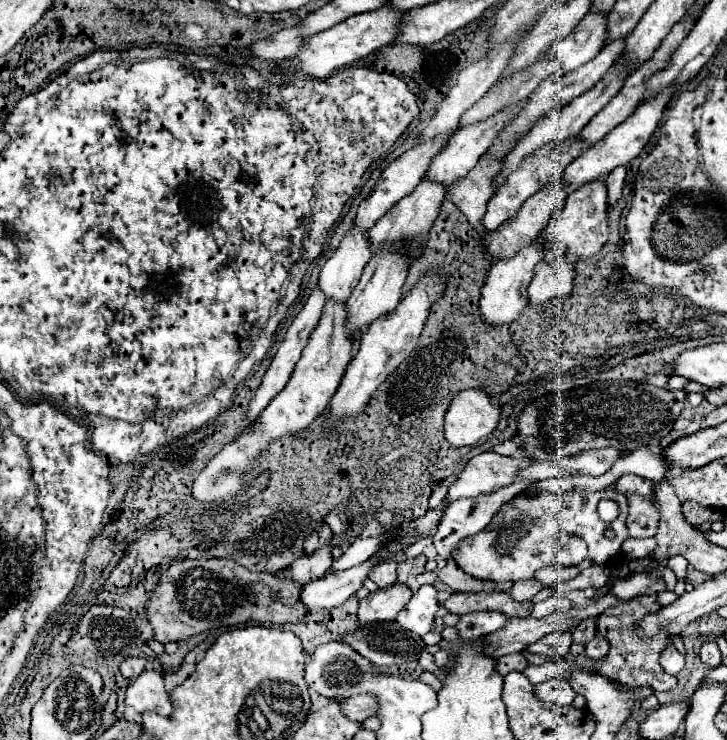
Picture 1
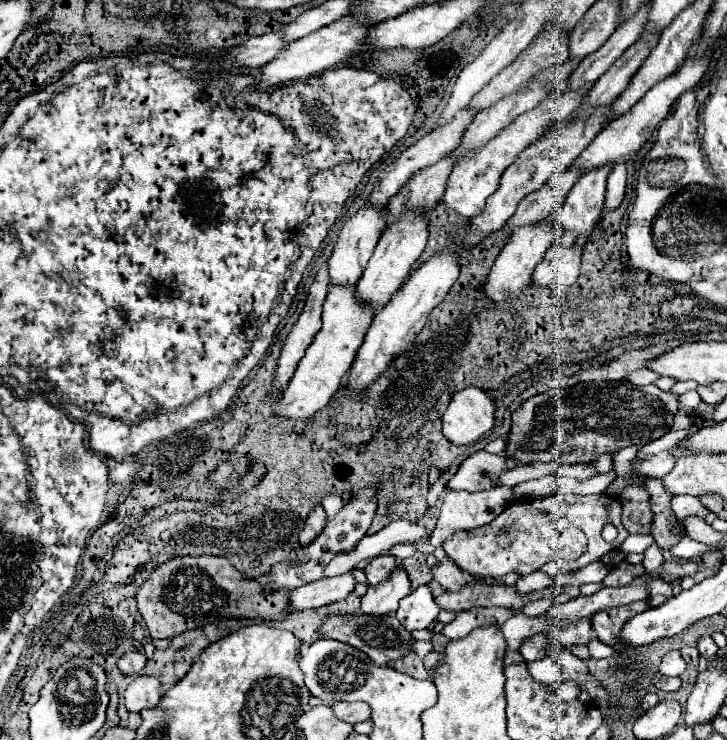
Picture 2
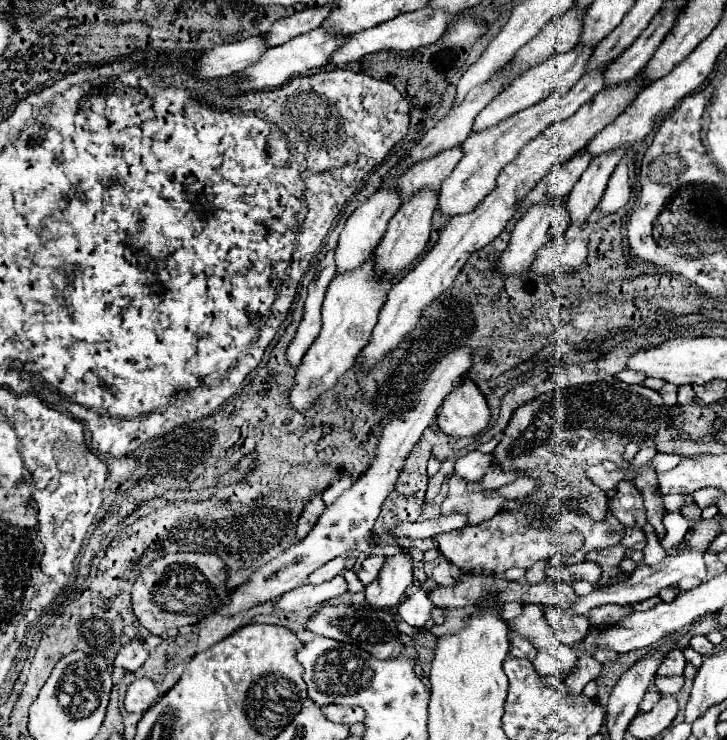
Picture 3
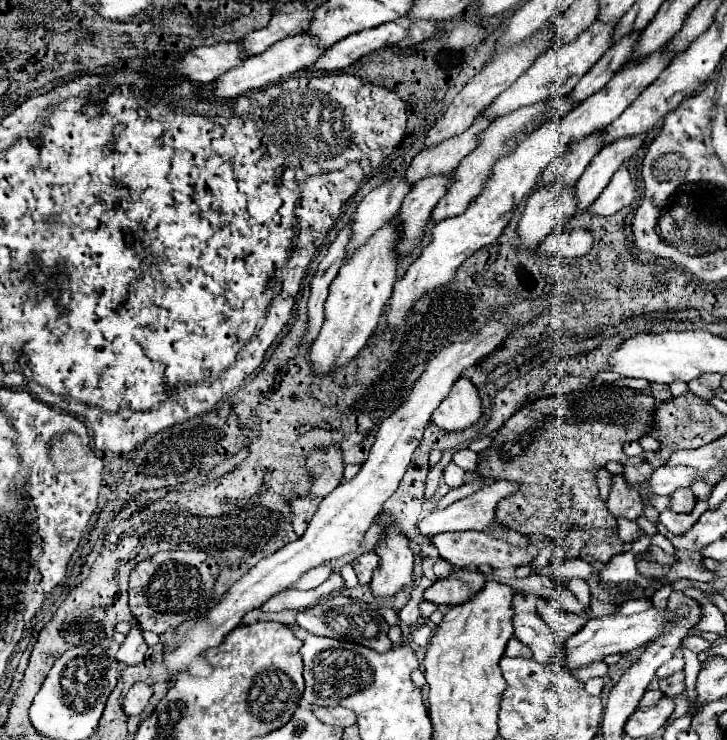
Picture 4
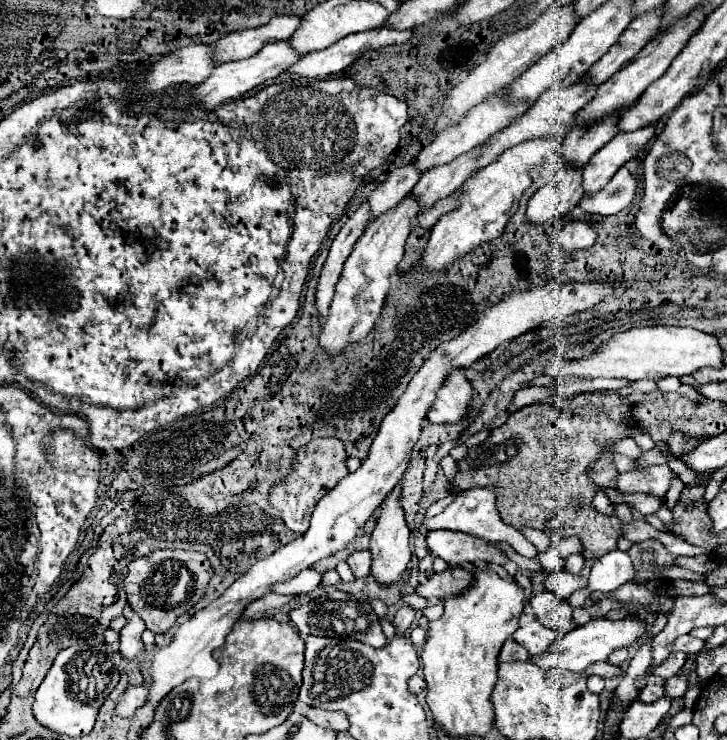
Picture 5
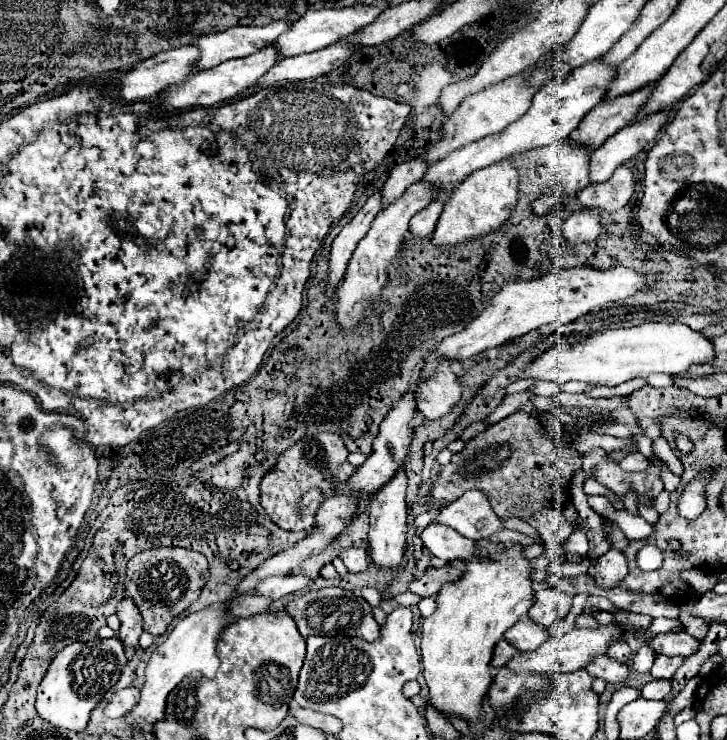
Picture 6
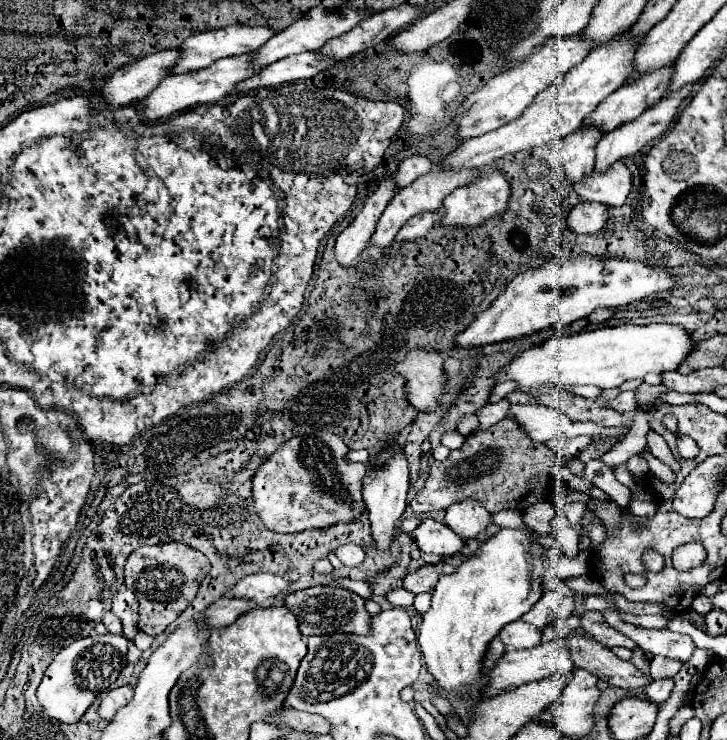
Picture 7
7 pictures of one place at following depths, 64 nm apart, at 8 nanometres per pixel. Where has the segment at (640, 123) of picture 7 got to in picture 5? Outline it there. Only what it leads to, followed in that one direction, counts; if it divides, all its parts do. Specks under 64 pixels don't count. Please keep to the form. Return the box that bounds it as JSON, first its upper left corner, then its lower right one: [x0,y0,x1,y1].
[582,128,654,194]

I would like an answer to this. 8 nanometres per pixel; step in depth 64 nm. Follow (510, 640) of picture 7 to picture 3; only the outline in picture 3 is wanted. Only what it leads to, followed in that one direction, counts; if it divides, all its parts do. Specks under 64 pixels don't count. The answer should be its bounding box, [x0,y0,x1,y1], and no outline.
[514,604,578,678]

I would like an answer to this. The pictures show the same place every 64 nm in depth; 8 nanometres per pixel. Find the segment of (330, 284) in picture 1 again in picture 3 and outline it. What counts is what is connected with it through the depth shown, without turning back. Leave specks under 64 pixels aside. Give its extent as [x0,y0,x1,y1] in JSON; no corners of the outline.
[336,190,400,274]

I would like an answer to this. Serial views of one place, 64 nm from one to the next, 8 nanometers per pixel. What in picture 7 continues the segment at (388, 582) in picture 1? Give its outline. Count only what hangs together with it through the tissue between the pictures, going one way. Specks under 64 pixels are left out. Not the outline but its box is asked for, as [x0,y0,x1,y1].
[334,544,366,568]

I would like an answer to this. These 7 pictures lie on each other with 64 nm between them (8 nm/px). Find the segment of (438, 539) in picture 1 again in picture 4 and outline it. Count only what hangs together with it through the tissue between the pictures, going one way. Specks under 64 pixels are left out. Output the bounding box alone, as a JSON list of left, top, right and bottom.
[444,462,464,488]

